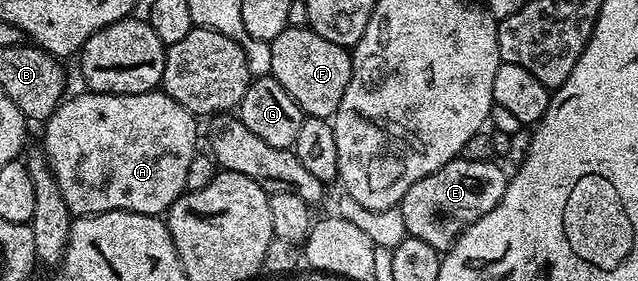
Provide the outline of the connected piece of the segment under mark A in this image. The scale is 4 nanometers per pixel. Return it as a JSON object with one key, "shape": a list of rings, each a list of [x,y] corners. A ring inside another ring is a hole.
{"shape":[[[84,90],[81,96],[69,95],[60,105],[56,107],[53,116],[48,117],[44,128],[43,155],[48,157],[48,167],[56,176],[58,190],[62,190],[62,198],[66,198],[66,206],[71,210],[73,217],[97,216],[103,212],[137,212],[147,216],[163,217],[169,206],[186,191],[186,173],[190,170],[190,162],[198,155],[196,148],[196,124],[197,117],[187,112],[182,105],[174,102],[162,90],[143,92],[142,94],[110,94],[109,92],[93,92]]]}

